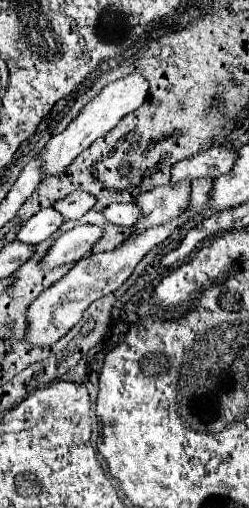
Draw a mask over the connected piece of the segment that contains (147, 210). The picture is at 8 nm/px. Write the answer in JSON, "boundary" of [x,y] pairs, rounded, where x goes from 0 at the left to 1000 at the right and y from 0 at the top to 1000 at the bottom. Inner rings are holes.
{"boundary":[[[679,360],[663,368],[631,368],[614,376],[566,380],[550,388],[558,404],[558,435],[534,443],[526,459],[566,459],[582,451],[663,443],[711,431],[759,407],[759,368],[767,360]]]}

